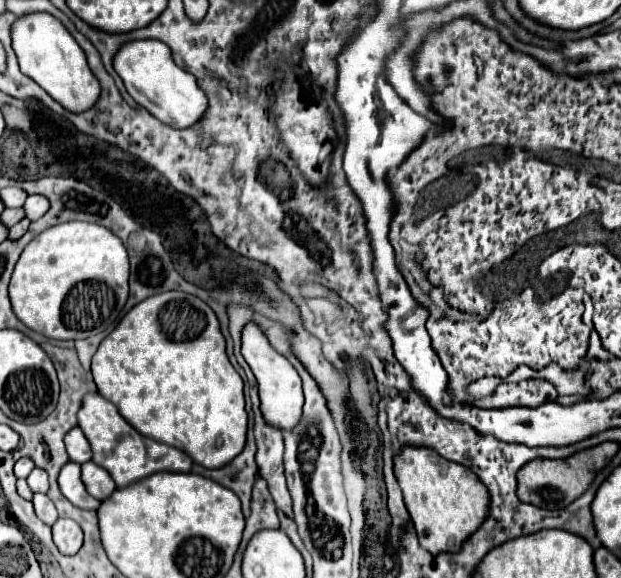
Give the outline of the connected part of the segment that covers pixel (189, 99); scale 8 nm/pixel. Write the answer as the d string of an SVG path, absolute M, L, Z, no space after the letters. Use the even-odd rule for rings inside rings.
M142 39L124 43L114 55L114 71L122 77L128 95L142 107L146 107L156 119L172 127L190 127L194 125L208 107L206 95L196 85L194 75L180 69L170 53L170 47L162 41Z

